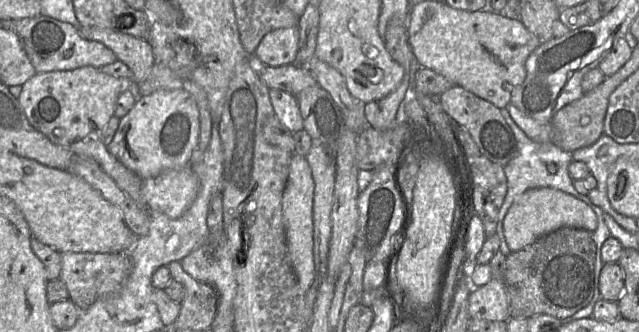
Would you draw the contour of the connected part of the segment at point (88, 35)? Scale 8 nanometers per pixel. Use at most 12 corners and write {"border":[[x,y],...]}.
{"border":[[91,26],[84,38],[101,42],[128,66],[137,84],[155,64],[144,39]]}

